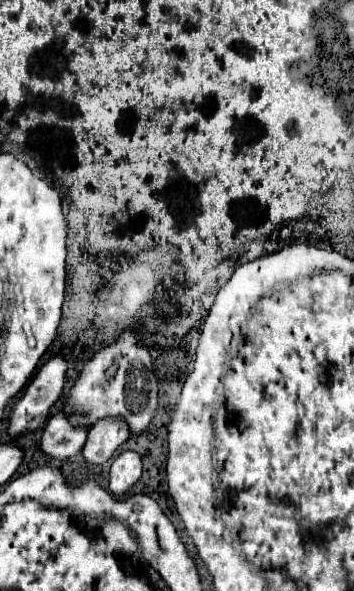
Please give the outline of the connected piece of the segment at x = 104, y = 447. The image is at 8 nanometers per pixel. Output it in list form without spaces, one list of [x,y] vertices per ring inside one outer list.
[[[104,417],[90,429],[82,453],[90,463],[106,463],[128,437],[130,429],[126,421],[120,417]]]

